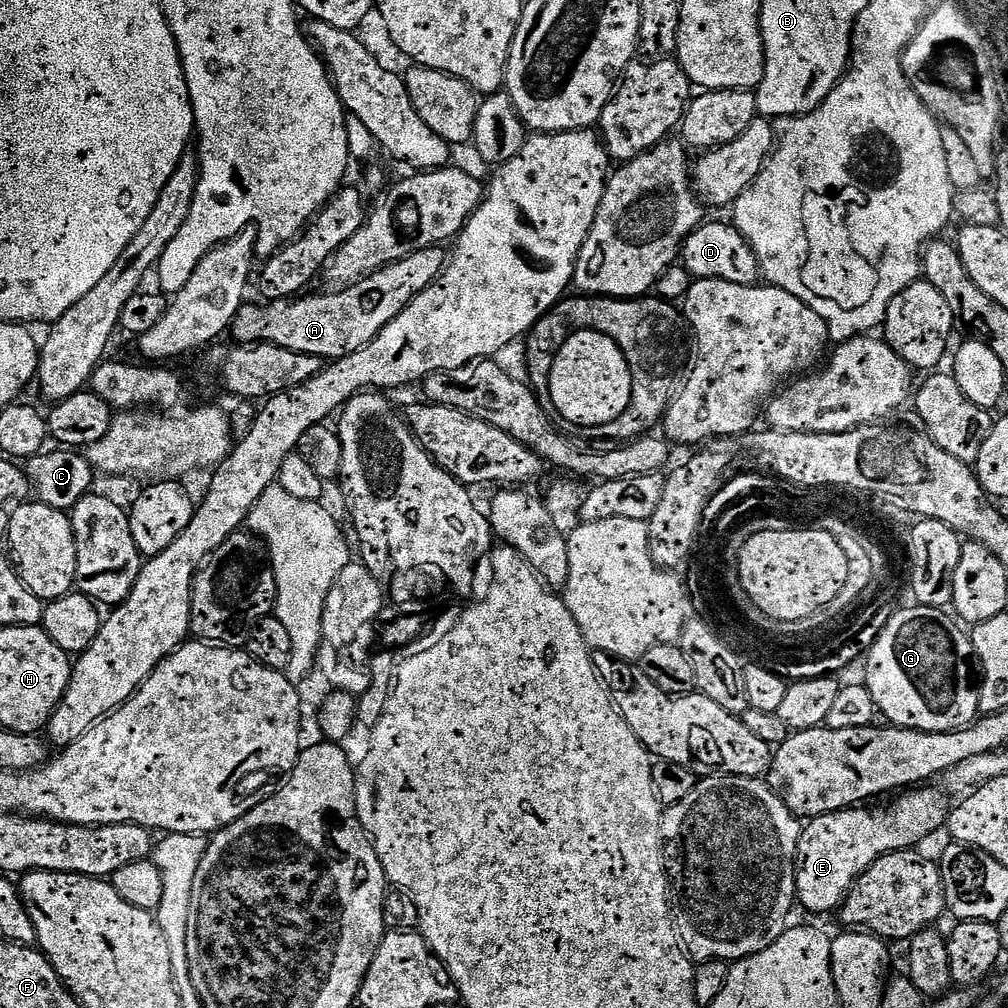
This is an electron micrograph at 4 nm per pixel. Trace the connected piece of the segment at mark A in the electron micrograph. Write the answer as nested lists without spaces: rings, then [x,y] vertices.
[[[437,246],[416,252],[348,288],[328,290],[325,296],[305,295],[291,302],[264,306],[268,308],[259,308],[252,302],[245,303],[232,319],[230,336],[244,346],[277,344],[298,354],[320,356],[325,362],[335,362],[359,348],[365,348],[399,312],[407,308],[419,292],[439,281],[446,267],[444,251],[443,247]]]

